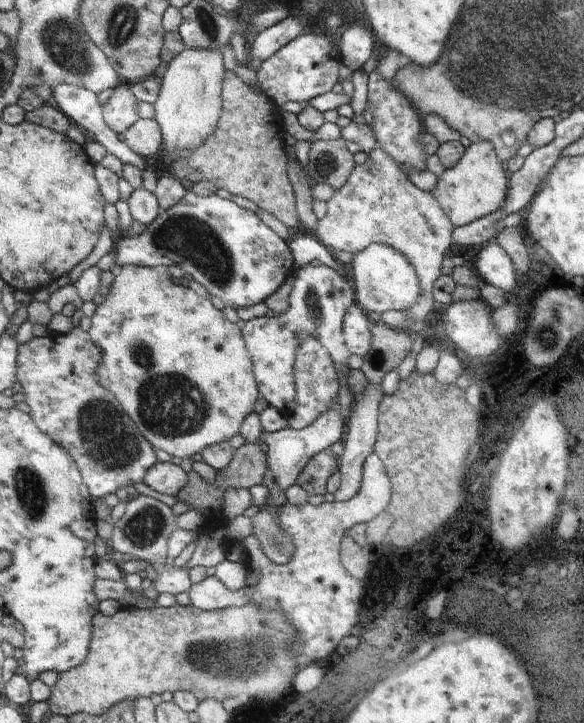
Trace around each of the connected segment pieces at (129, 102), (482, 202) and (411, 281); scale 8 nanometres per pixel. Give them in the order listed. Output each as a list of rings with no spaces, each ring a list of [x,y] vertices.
[[[121,85],[115,90],[115,96],[104,104],[104,118],[113,132],[124,134],[141,119],[137,112],[139,98],[133,94],[131,86]]]
[[[490,142],[470,143],[464,148],[459,164],[452,169],[446,169],[439,177],[436,188],[431,190],[431,194],[439,199],[439,204],[450,215],[455,226],[469,224],[500,208],[499,204],[503,202],[507,190],[507,178],[497,157],[497,152]]]
[[[373,243],[353,258],[351,268],[356,286],[356,302],[366,312],[381,314],[387,310],[411,310],[411,306],[415,306],[426,293],[415,264],[411,262],[411,258],[407,258],[407,254],[395,250],[395,246]]]

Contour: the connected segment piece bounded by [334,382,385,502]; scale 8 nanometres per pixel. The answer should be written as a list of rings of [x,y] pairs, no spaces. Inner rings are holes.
[[[369,382],[361,394],[354,395],[351,406],[351,414],[346,422],[346,432],[344,444],[344,456],[340,462],[341,484],[334,493],[337,501],[347,502],[355,498],[361,490],[363,484],[364,460],[366,455],[373,453],[377,444],[379,432],[379,412],[380,404],[385,392],[380,384]]]

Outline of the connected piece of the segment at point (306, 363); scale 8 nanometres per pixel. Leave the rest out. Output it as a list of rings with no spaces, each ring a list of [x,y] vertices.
[[[299,334],[299,352],[294,364],[294,376],[297,384],[297,406],[293,410],[293,416],[289,421],[291,429],[301,430],[315,424],[315,420],[329,412],[338,400],[339,378],[335,368],[335,361],[329,351],[317,338],[309,334]]]

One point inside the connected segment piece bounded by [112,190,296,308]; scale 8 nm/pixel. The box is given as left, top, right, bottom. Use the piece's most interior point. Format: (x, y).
(230, 251)

